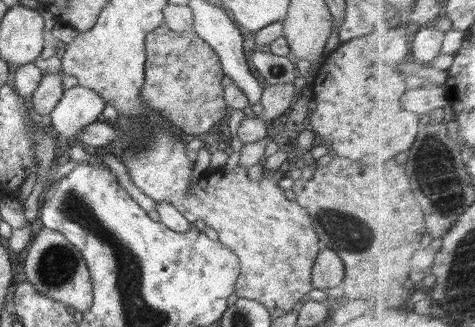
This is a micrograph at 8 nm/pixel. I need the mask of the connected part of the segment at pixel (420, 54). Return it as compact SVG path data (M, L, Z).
M434 25L414 29L412 53L419 66L431 64L444 50L447 32Z

